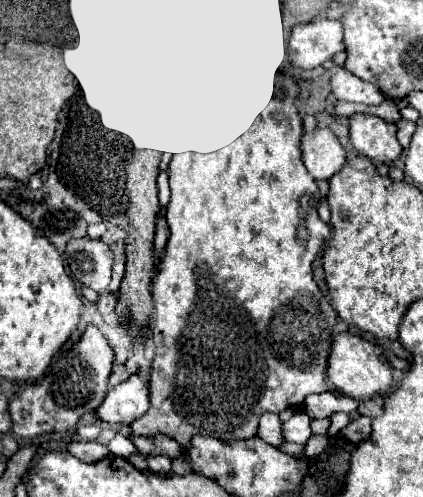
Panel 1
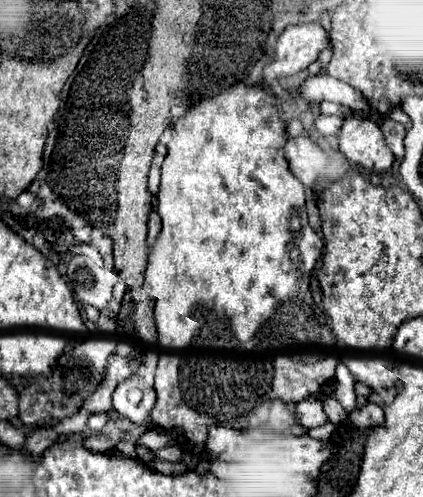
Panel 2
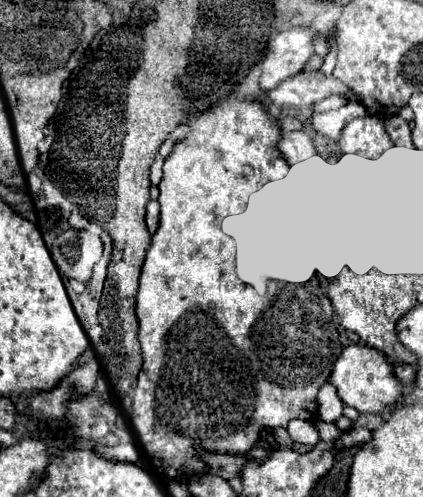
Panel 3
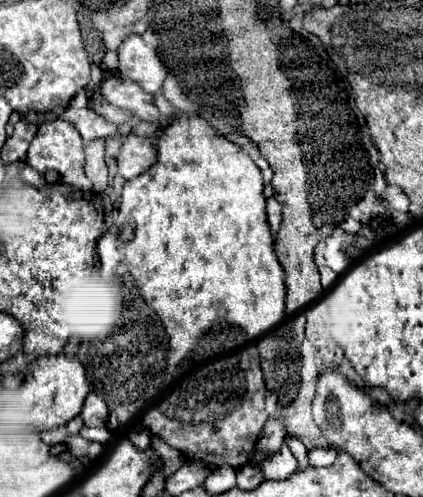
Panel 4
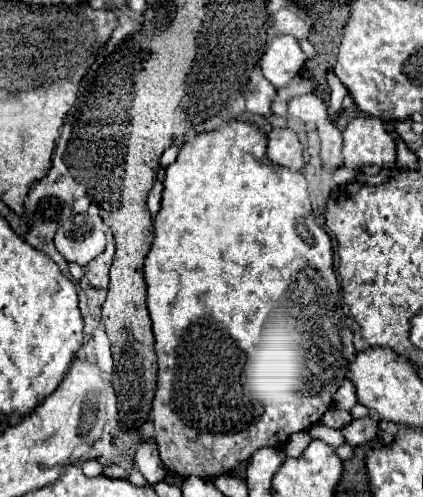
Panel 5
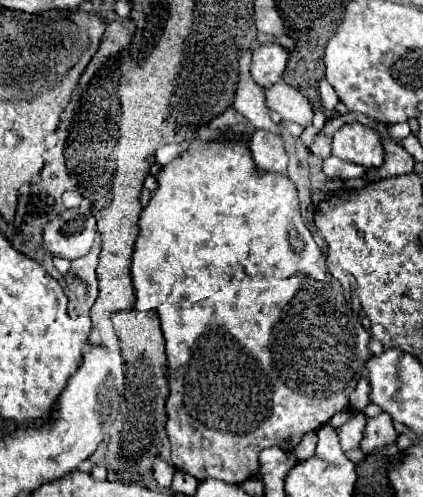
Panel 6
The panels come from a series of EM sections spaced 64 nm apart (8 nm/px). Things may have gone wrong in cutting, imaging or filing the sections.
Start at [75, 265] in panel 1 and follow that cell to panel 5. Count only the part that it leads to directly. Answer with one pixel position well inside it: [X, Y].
[80, 240]

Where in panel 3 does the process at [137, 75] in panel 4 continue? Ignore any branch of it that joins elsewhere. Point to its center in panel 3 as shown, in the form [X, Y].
[287, 55]

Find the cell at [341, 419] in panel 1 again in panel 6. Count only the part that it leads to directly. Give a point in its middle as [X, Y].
[360, 398]

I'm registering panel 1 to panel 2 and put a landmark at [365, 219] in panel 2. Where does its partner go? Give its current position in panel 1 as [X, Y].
[374, 208]

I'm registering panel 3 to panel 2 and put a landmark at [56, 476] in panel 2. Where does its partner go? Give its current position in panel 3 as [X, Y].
[60, 478]

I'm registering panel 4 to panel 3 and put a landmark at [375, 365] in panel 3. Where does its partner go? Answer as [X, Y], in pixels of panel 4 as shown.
[49, 373]

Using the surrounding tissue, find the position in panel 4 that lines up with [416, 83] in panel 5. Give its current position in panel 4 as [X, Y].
[9, 87]

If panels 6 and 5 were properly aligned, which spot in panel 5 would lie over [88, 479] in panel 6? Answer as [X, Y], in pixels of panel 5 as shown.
[78, 480]

